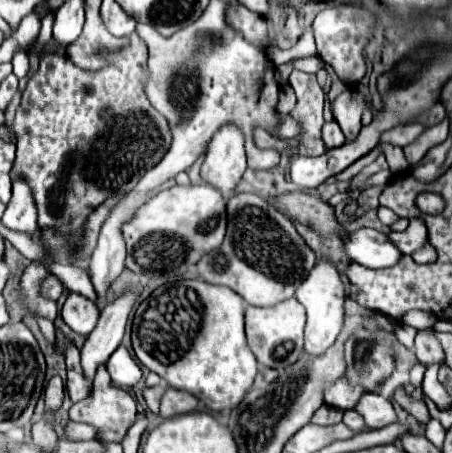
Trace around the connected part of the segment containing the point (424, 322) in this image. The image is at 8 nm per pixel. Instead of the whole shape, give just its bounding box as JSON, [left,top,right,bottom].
[400,310,436,328]

